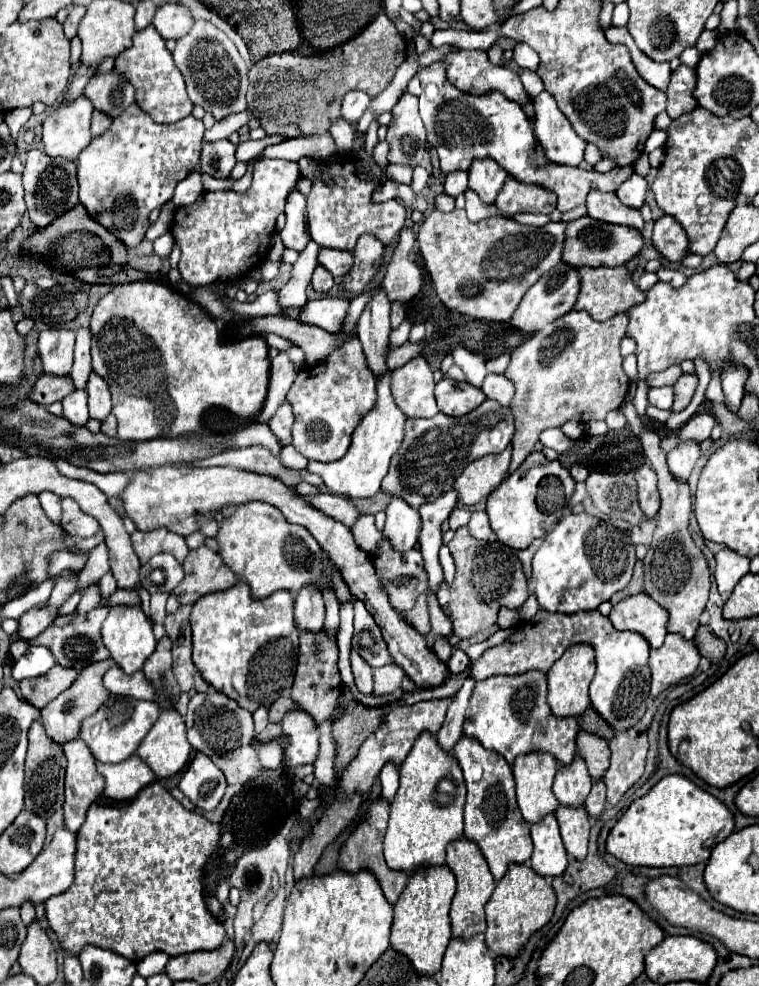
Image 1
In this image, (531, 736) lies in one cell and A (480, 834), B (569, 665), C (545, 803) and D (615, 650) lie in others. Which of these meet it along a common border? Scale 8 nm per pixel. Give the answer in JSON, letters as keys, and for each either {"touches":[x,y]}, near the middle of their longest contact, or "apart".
{"A":{"touches":[488,749]},"B":{"touches":[549,706]},"C":{"touches":[537,752]},"D":{"touches":[513,674]}}

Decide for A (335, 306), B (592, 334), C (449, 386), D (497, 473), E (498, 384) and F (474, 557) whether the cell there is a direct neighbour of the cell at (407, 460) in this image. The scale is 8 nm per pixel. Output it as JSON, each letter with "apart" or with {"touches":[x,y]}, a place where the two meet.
{"A":"apart","B":{"touches":[514,424]},"C":{"touches":[465,414]},"D":{"touches":[476,460]},"E":{"touches":[498,402]},"F":"apart"}

